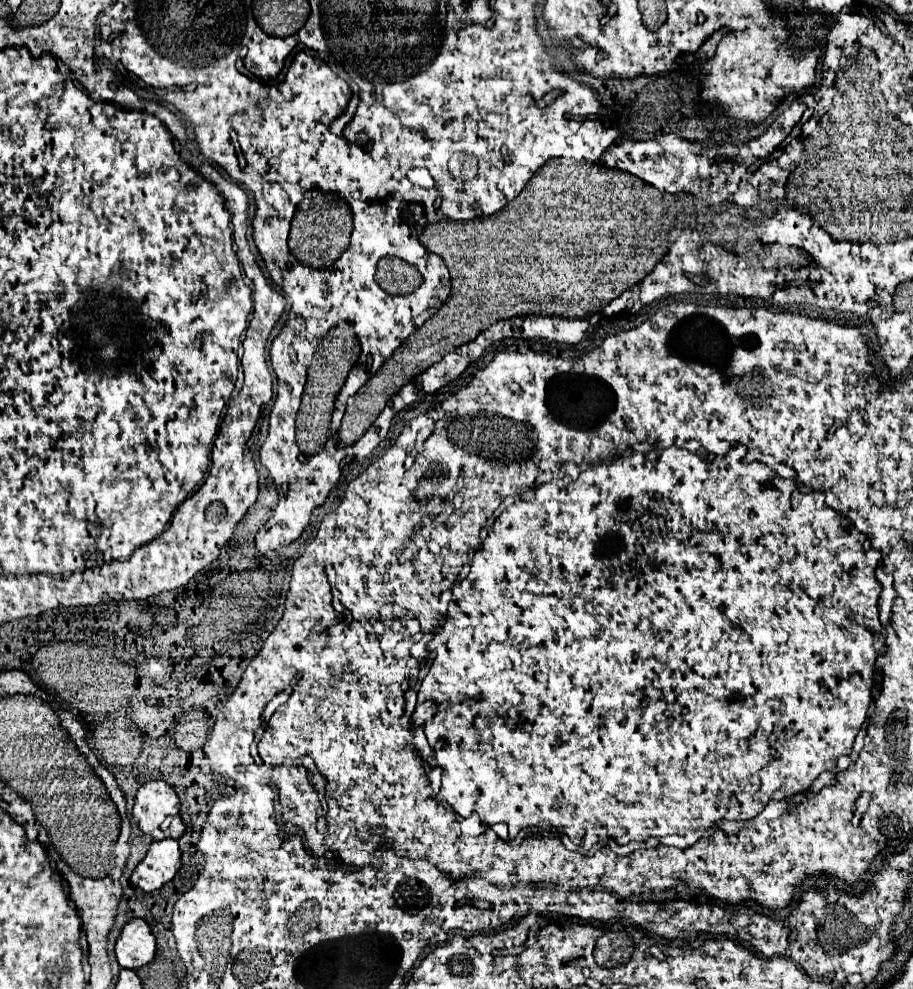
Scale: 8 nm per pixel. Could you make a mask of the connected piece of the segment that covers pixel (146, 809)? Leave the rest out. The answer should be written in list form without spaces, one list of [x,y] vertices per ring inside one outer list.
[[[164,780],[146,782],[138,788],[132,816],[140,830],[154,840],[180,838],[186,828],[180,820],[178,796]]]

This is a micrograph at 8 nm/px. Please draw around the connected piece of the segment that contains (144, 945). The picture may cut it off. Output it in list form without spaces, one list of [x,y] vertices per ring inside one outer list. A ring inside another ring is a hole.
[[[132,918],[120,932],[114,944],[116,958],[122,968],[136,970],[154,958],[156,940],[142,918]]]

